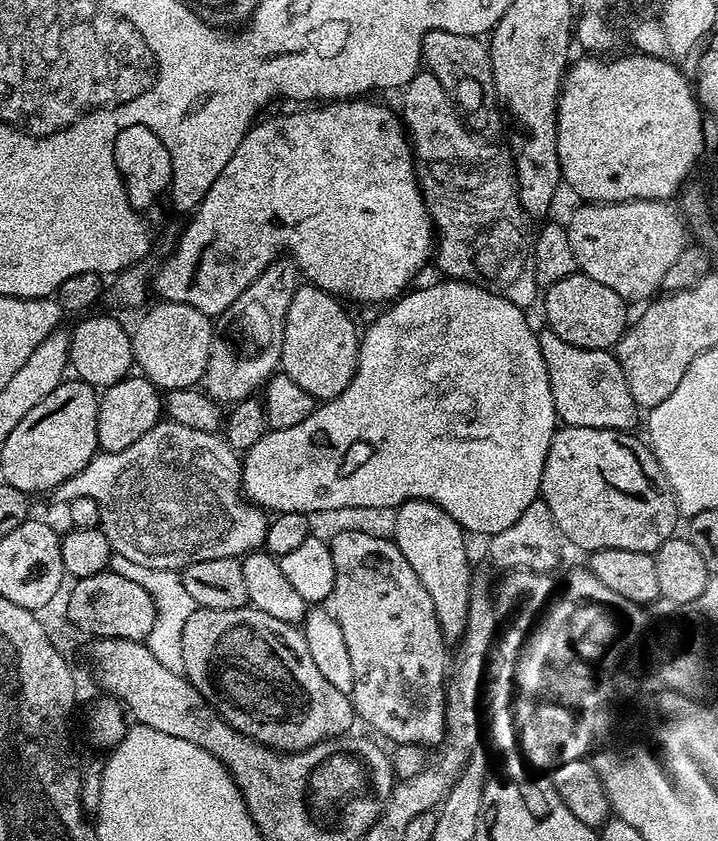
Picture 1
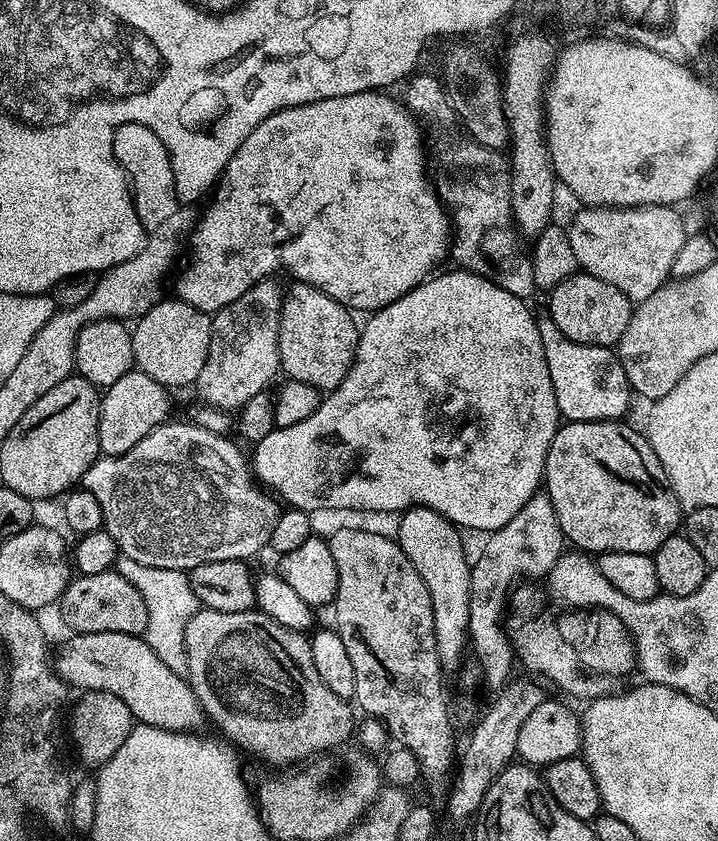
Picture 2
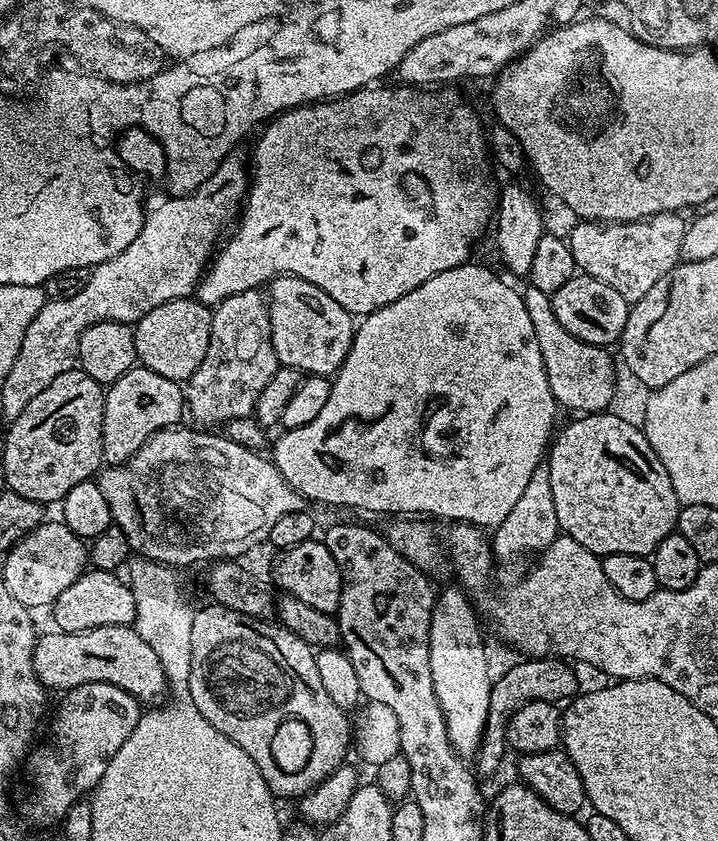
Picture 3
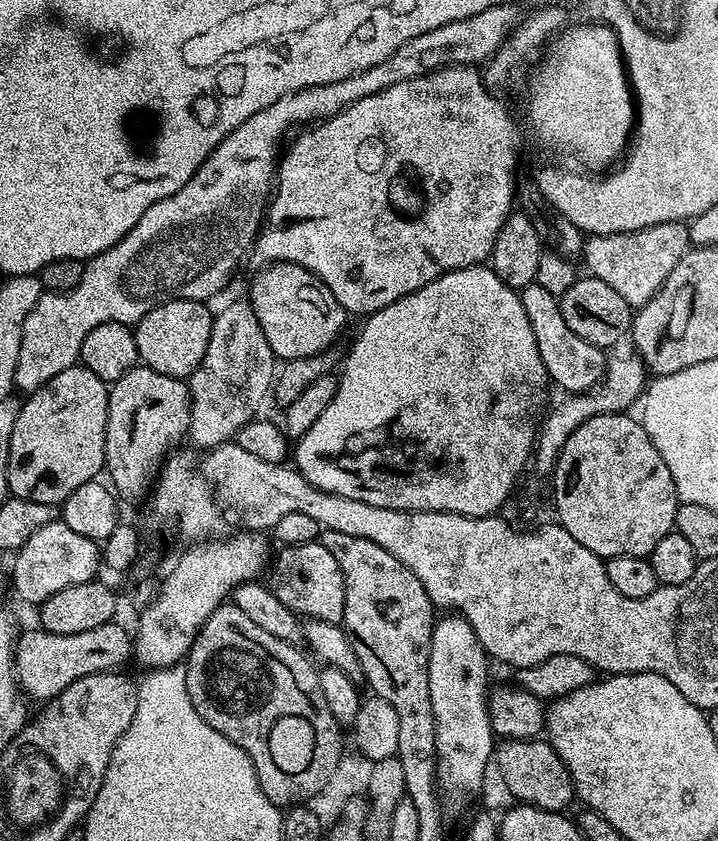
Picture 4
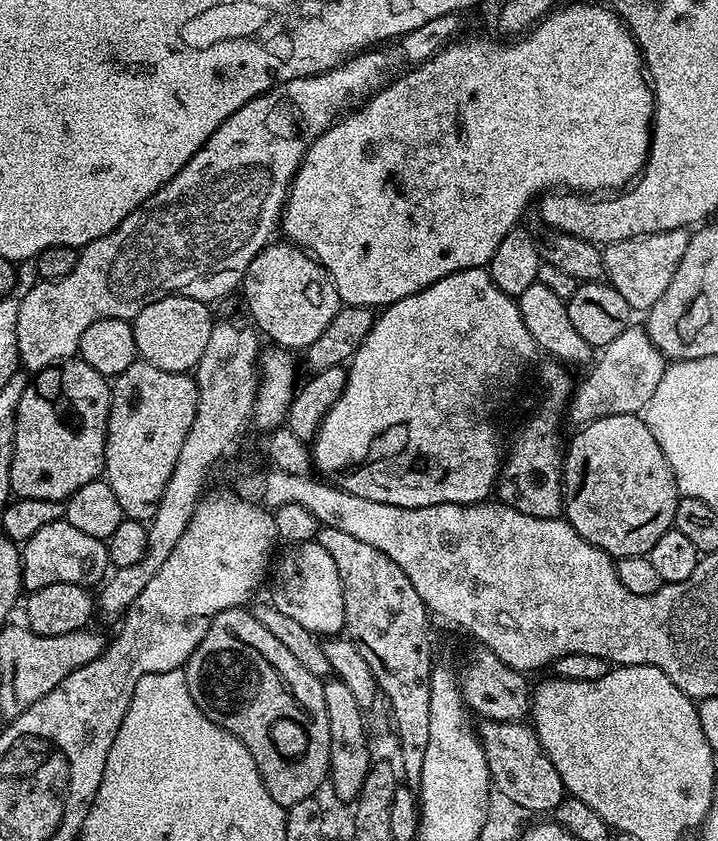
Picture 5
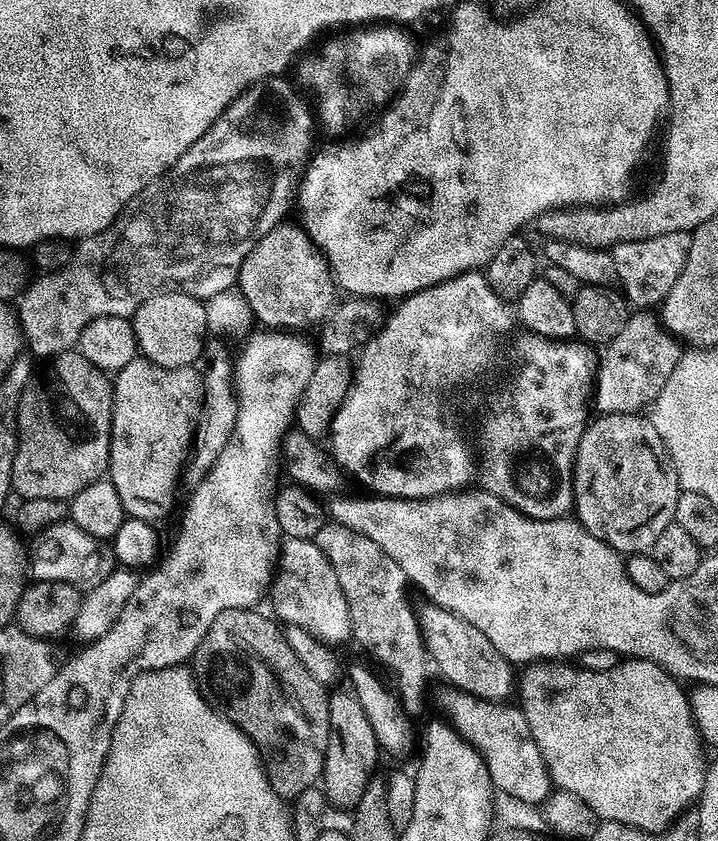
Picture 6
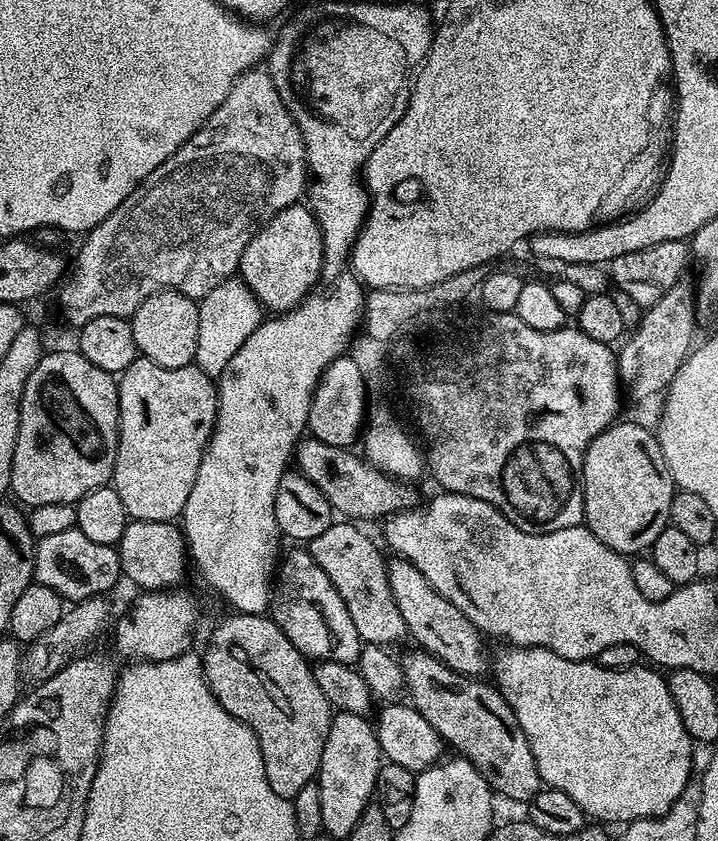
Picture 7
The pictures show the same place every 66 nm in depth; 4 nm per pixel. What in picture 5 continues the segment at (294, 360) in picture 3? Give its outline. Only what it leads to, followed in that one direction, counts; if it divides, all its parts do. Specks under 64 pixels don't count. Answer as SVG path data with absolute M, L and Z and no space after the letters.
M269 242L244 271L244 304L252 315L251 323L278 348L307 350L342 307L342 301L328 272L311 251L299 244Z

